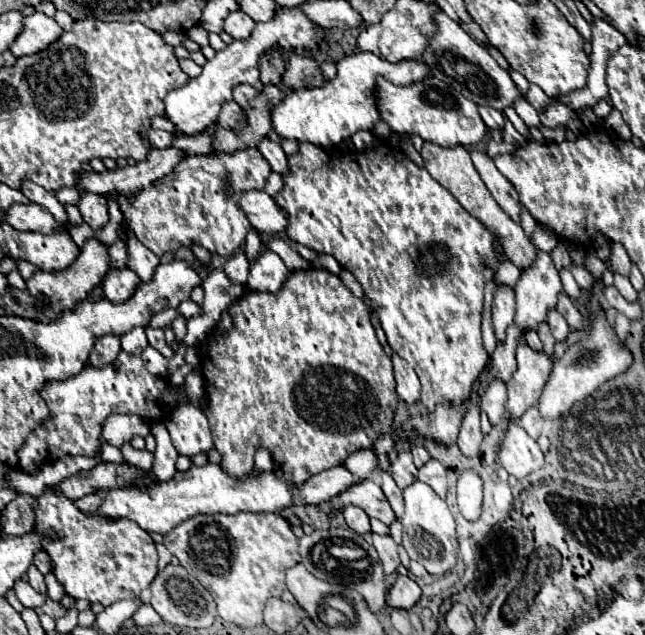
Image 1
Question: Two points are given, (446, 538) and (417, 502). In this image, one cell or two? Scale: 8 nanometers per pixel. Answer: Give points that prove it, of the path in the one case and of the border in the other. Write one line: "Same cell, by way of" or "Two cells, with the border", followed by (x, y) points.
Same cell, by way of (427, 519)

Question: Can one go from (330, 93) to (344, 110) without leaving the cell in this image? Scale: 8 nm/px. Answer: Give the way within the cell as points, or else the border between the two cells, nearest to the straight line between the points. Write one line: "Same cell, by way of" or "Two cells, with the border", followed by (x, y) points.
Same cell, by way of (342, 98)

